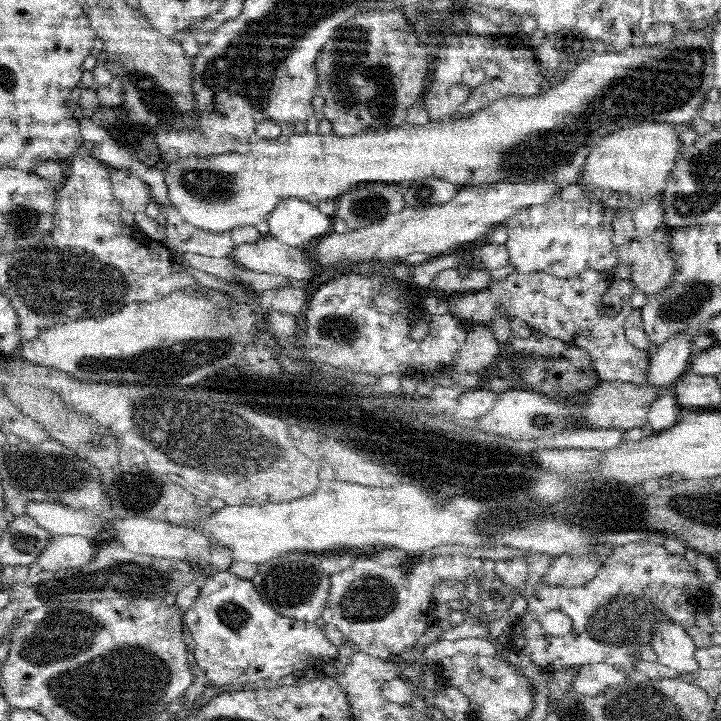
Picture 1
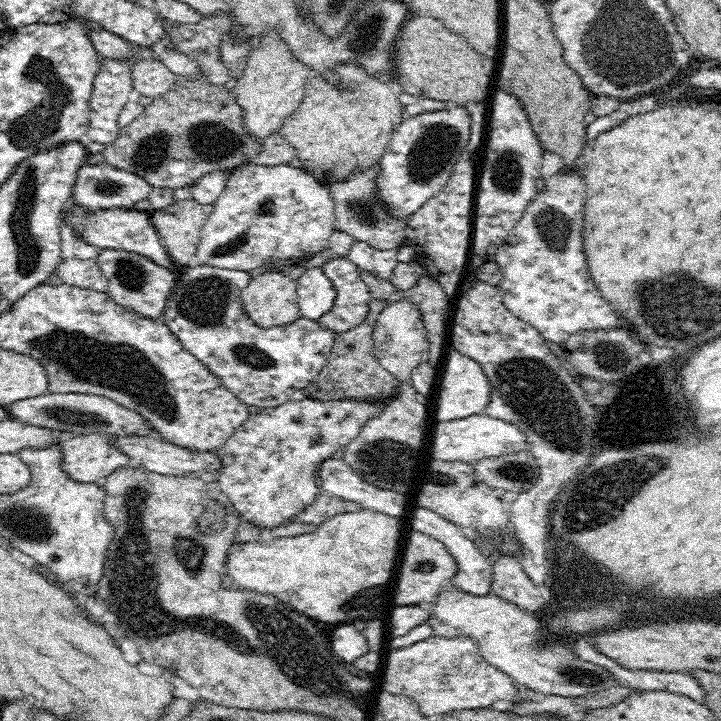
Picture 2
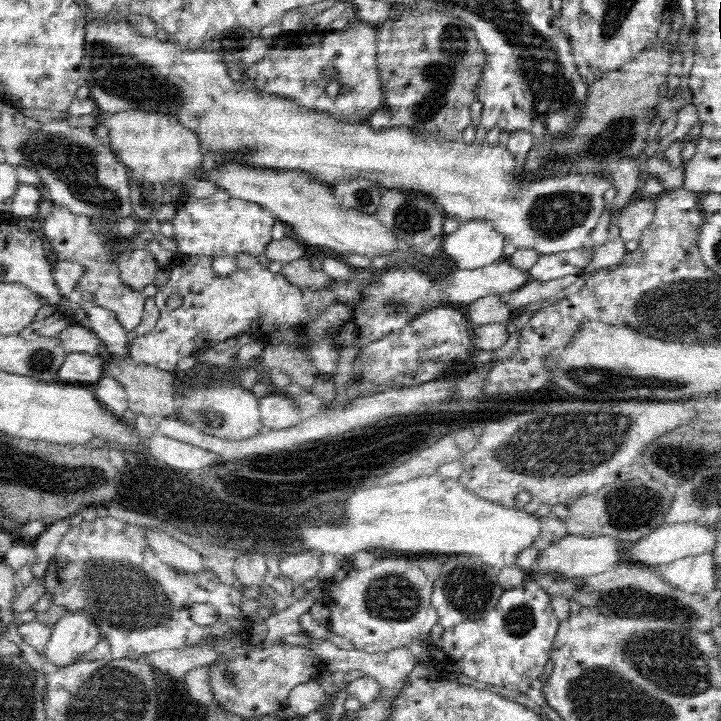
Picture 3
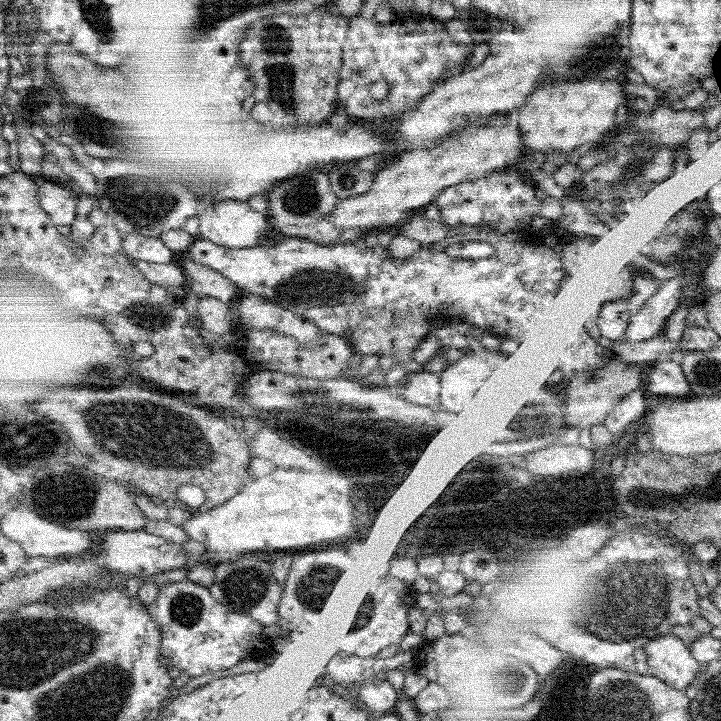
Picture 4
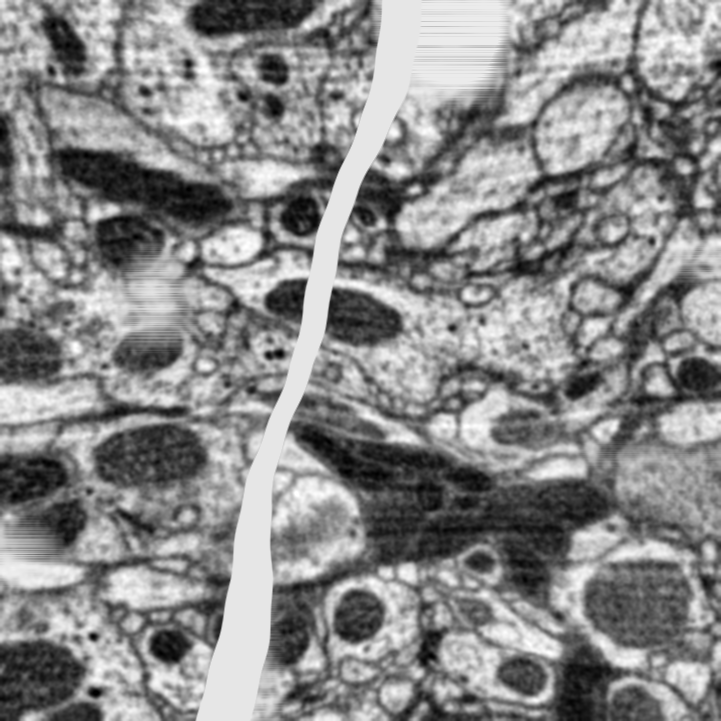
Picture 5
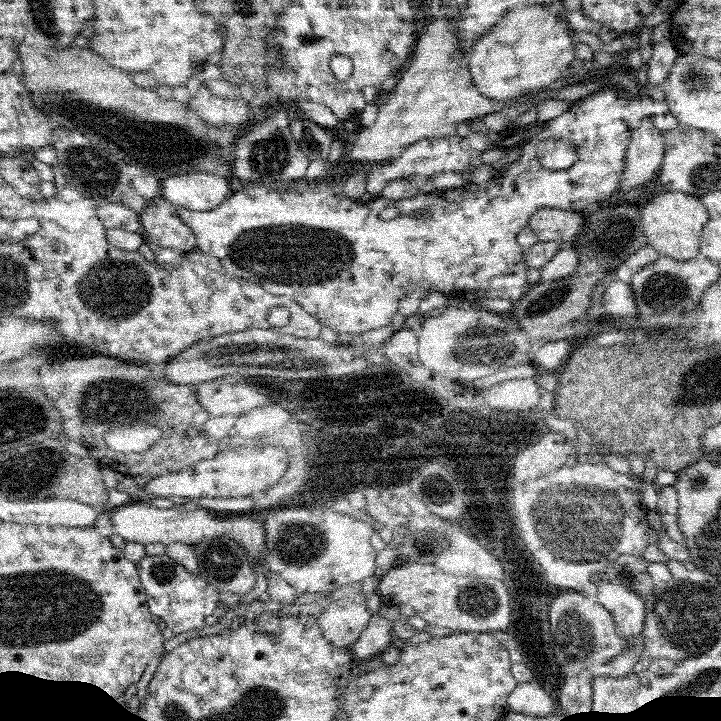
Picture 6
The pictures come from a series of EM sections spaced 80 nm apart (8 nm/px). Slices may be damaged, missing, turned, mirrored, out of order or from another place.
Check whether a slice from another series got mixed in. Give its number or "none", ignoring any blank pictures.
2

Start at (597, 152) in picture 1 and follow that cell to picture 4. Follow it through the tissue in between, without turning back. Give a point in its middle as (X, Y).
(559, 120)

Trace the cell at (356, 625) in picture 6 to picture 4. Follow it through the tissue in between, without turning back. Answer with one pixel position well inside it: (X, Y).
(380, 697)

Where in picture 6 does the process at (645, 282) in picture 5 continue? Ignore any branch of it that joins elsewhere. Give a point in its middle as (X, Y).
(643, 162)

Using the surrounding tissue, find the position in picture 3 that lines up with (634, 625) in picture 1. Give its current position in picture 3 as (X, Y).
(122, 608)

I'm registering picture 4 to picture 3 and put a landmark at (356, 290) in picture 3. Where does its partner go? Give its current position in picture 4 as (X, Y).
(346, 273)

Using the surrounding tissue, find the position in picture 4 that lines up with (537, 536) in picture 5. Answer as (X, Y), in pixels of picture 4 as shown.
(541, 531)

